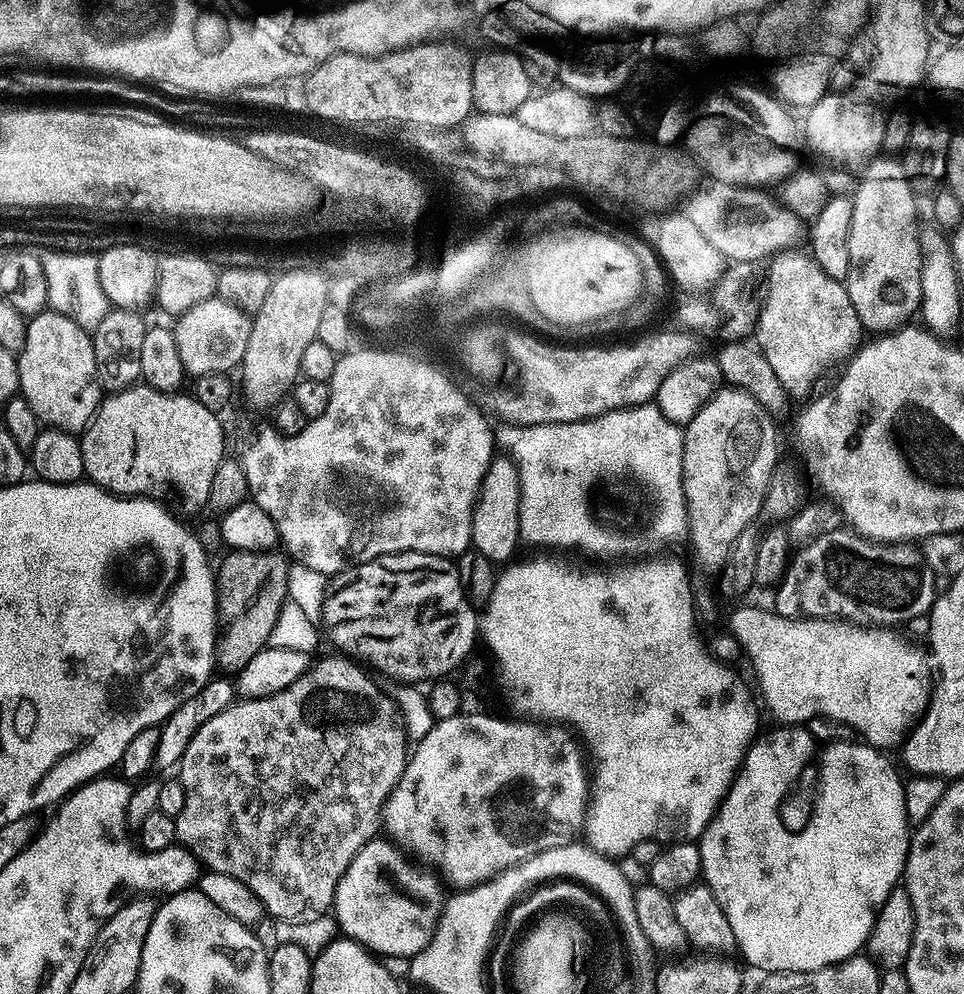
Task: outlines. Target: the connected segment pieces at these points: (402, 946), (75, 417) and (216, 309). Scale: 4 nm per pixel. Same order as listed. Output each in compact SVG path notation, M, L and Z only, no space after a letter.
M377 838L366 842L358 854L354 854L354 862L346 866L346 874L338 882L336 897L332 899L332 908L336 912L336 920L345 937L357 940L363 948L380 958L388 956L417 956L430 942L434 930L440 921L440 911L444 908L446 891L440 885L441 877L411 864L405 853L391 839Z
M42 311L29 319L26 346L18 353L18 363L19 395L30 402L30 410L34 410L41 425L83 433L102 399L91 335L62 314Z
M219 298L198 302L198 306L183 312L174 324L178 354L182 357L185 373L193 377L215 372L231 373L235 364L237 367L244 363L251 330L252 316L244 309Z

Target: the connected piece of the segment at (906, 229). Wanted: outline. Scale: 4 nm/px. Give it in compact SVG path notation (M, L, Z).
M900 174L868 176L857 186L856 192L851 193L854 218L850 218L850 270L842 283L850 294L850 303L854 306L854 314L858 314L861 329L868 331L869 328L872 334L903 328L921 311L923 262L919 236L922 224L916 221L916 196L911 186Z

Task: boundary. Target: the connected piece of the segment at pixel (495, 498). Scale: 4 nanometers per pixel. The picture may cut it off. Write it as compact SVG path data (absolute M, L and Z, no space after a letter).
M497 455L484 480L480 483L480 494L472 509L472 548L486 554L494 562L511 561L516 547L521 547L520 538L520 472L516 461L507 455Z

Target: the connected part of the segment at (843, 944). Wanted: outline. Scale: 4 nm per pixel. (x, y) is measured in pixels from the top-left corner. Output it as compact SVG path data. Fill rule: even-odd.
M776 726L773 732L761 735L752 741L748 747L748 752L744 756L744 761L740 763L740 771L736 774L736 781L730 786L728 793L724 795L724 800L720 804L720 809L716 811L716 817L709 822L706 830L698 841L700 845L700 857L702 858L702 880L707 884L708 889L718 898L718 906L726 914L726 922L730 922L730 930L734 930L736 948L744 955L745 965L753 964L756 968L761 968L761 973L770 972L809 972L810 970L822 970L829 968L832 964L840 964L844 960L849 960L857 955L867 945L868 935L876 921L878 910L886 898L890 898L892 891L901 883L906 858L908 857L908 842L910 839L910 825L906 814L906 798L904 797L905 781L900 780L896 773L896 768L887 760L885 753L881 749L872 747L867 742L856 742L851 744L848 740L840 740L837 744L832 744L824 752L824 761L820 764L820 789L816 792L816 809L812 812L812 817L804 824L801 832L791 832L784 825L784 820L780 817L780 807L784 804L784 799L792 792L792 787L800 780L800 775L808 768L808 763L812 760L812 751L816 748L816 740L807 732L804 726Z

